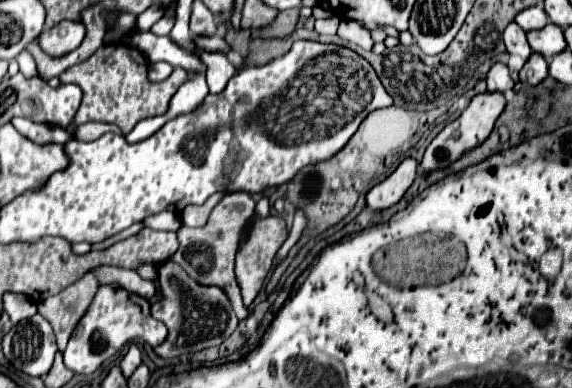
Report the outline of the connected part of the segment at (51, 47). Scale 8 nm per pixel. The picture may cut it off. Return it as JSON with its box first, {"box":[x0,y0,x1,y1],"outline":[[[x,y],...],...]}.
{"box":[39,21,85,57],"outline":[[[61,21],[57,27],[47,29],[39,35],[41,49],[51,57],[63,57],[77,49],[85,37],[85,25],[73,21]]]}

